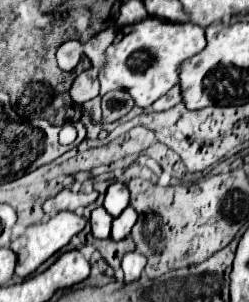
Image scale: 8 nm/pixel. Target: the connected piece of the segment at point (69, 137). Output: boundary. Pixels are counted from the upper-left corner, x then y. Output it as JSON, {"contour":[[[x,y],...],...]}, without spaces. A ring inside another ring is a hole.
{"contour":[[[65,123],[59,131],[59,143],[61,145],[71,145],[75,141],[75,137],[77,137],[77,129],[73,127],[73,123]]]}

